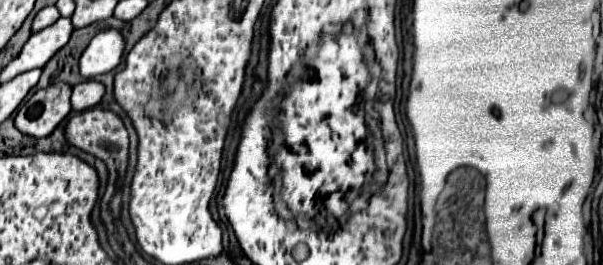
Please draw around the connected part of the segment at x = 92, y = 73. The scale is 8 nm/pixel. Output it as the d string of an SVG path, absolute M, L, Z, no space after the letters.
M116 29L100 31L80 55L78 67L84 79L94 79L96 75L110 73L122 59L124 39Z

